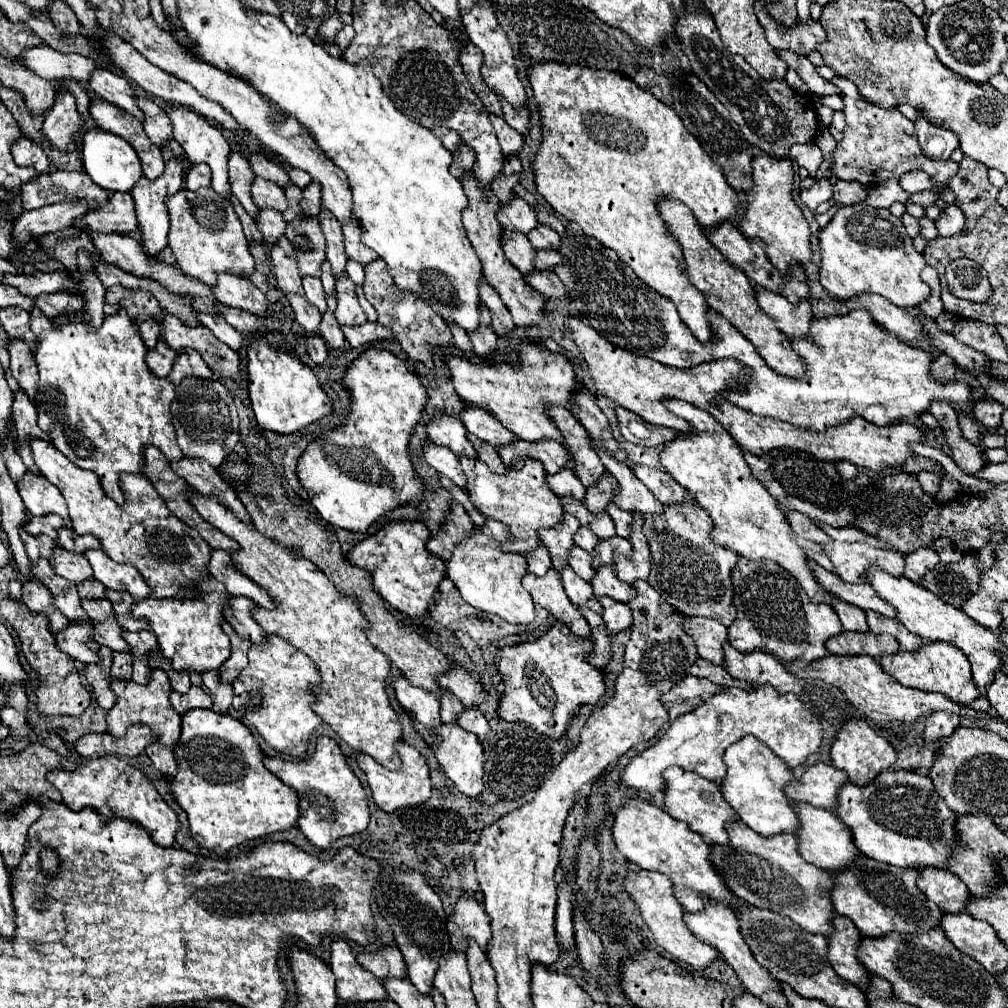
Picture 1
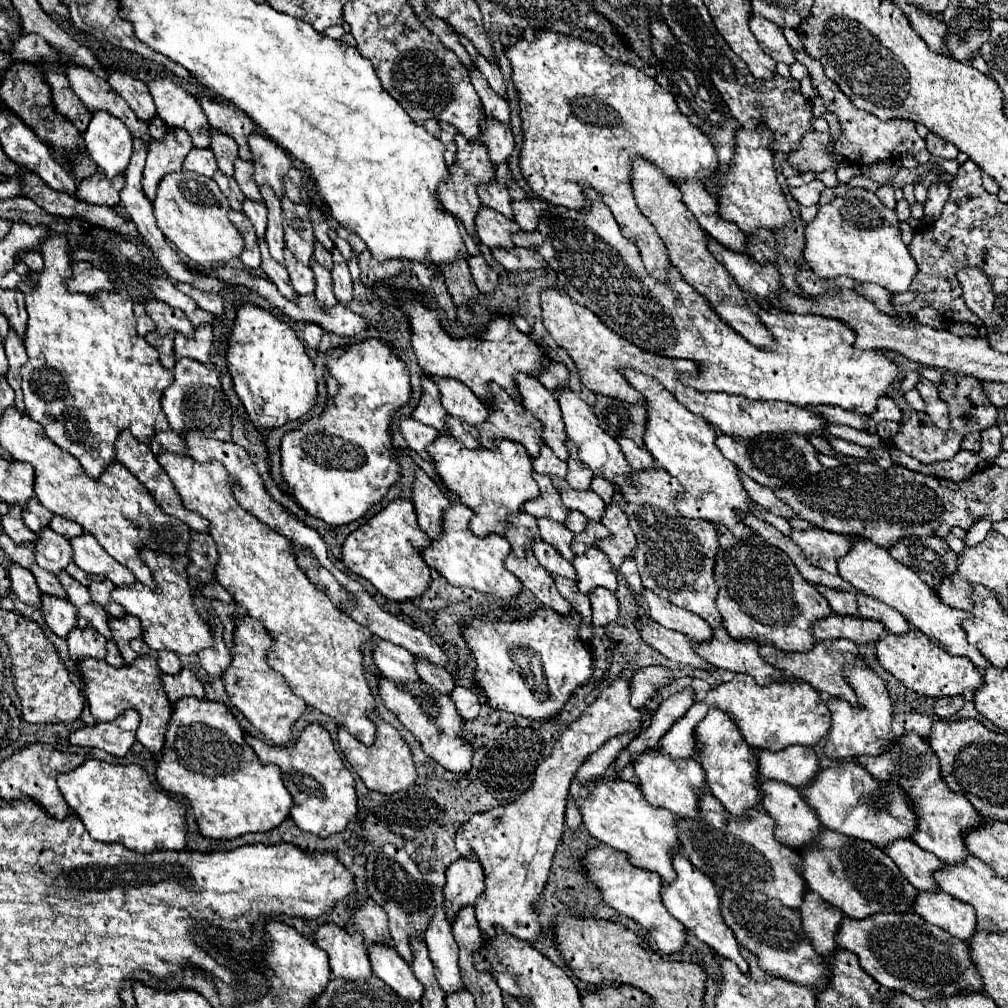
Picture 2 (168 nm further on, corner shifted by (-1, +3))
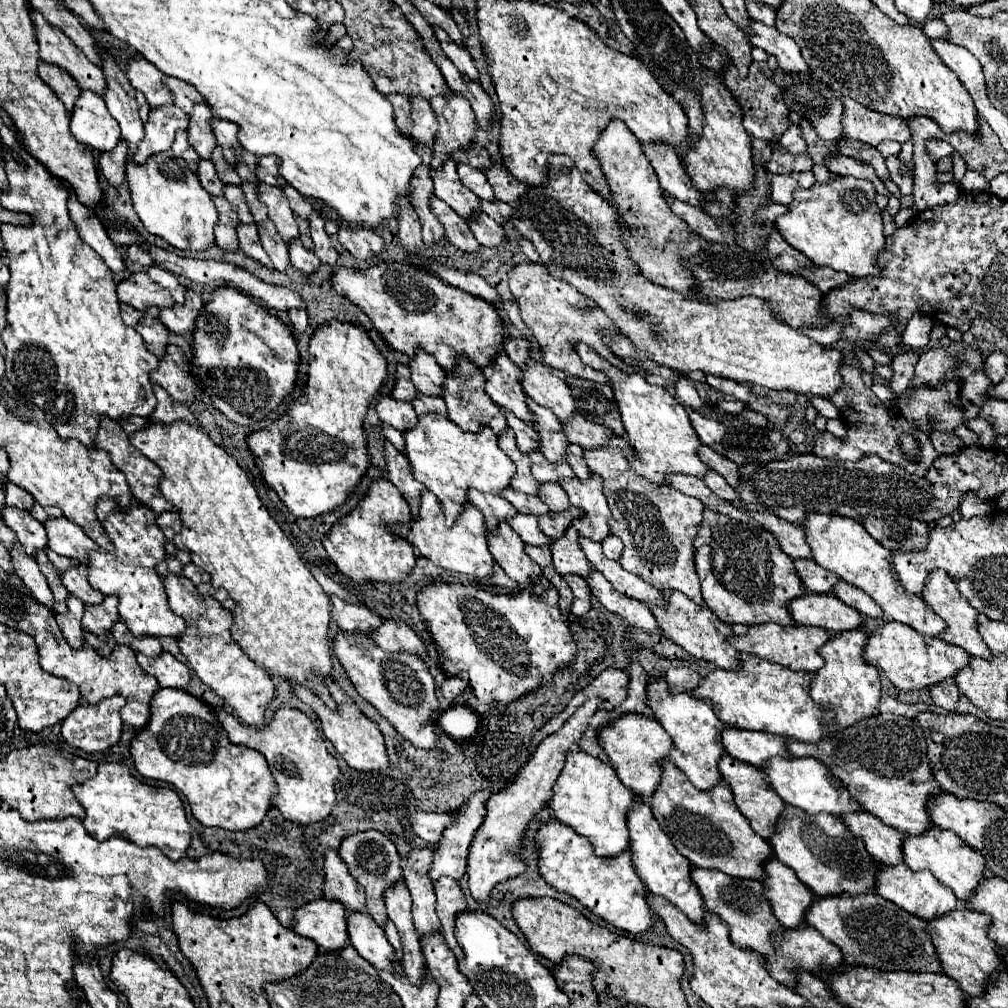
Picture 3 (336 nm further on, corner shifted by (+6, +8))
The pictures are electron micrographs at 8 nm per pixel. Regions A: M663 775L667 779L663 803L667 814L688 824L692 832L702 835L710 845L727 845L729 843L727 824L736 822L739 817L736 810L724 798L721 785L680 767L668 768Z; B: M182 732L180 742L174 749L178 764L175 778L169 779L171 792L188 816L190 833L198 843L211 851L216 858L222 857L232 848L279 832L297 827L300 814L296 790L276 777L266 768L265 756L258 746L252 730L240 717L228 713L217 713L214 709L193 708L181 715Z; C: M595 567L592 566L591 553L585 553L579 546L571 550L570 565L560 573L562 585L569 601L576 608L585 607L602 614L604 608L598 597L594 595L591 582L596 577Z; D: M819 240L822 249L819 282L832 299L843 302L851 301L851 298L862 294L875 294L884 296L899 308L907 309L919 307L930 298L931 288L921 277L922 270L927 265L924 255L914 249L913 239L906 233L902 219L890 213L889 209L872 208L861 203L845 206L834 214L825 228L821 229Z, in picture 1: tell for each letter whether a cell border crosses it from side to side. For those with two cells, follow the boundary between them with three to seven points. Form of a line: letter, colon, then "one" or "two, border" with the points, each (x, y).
A: one
B: one
C: two, border (569, 566), (577, 575), (590, 583)
D: one

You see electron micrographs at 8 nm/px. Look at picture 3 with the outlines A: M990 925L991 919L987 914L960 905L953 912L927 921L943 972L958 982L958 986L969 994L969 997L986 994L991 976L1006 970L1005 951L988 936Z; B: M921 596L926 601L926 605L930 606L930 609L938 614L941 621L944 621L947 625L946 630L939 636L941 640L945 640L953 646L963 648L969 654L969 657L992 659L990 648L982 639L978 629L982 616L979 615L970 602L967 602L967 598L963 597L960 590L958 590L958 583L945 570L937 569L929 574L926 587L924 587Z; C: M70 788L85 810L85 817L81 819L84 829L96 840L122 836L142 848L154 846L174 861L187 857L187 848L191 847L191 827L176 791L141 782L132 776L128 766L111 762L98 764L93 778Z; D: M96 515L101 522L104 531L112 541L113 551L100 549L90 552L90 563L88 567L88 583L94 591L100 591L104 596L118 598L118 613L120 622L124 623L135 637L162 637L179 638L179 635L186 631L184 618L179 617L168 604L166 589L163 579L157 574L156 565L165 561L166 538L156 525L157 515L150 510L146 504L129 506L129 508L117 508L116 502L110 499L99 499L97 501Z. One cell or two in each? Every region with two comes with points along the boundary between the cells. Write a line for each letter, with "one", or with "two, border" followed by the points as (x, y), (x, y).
A: one
B: one
C: one
D: one

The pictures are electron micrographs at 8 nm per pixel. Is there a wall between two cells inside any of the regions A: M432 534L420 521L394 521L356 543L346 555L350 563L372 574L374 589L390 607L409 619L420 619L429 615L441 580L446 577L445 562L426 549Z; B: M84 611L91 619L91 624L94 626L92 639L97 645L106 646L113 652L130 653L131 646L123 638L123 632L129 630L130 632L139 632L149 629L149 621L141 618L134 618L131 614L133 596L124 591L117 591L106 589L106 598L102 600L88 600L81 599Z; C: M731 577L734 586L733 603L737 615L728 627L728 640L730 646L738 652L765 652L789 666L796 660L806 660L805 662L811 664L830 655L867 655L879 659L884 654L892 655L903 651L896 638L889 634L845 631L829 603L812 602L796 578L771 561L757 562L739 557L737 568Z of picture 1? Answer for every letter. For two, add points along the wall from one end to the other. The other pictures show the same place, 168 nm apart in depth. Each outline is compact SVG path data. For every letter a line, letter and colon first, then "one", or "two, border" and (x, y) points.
A: one
B: two, border (106, 598), (112, 603), (113, 612), (123, 629)
C: two, border (845, 631), (834, 635), (824, 644), (830, 654)

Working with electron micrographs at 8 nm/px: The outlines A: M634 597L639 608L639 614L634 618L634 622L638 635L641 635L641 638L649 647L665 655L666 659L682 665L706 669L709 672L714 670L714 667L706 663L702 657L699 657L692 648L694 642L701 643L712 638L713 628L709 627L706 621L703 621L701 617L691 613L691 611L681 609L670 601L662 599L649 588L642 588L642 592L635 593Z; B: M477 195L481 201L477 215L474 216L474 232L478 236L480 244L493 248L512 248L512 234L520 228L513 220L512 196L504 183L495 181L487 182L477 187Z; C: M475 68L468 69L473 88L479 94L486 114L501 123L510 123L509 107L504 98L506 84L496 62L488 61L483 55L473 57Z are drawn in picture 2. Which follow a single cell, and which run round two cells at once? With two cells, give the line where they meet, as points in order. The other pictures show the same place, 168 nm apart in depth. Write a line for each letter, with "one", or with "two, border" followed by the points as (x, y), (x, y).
A: two, border (639, 613), (643, 613), (663, 626), (681, 632), (692, 643)
B: two, border (482, 204), (490, 206), (507, 217), (512, 218)
C: two, border (475, 68), (484, 76), (488, 84), (503, 96)

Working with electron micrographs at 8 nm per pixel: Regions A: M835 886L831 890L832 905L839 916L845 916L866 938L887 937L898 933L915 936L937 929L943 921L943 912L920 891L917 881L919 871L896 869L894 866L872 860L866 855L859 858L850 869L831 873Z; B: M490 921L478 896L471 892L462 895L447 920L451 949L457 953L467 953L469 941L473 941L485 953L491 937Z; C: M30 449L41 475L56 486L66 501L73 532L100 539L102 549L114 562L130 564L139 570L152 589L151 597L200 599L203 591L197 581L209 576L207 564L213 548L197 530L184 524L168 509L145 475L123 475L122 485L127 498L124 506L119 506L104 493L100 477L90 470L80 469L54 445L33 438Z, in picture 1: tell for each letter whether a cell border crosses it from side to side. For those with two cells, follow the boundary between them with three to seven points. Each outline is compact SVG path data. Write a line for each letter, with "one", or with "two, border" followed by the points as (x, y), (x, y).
A: one
B: one
C: one

